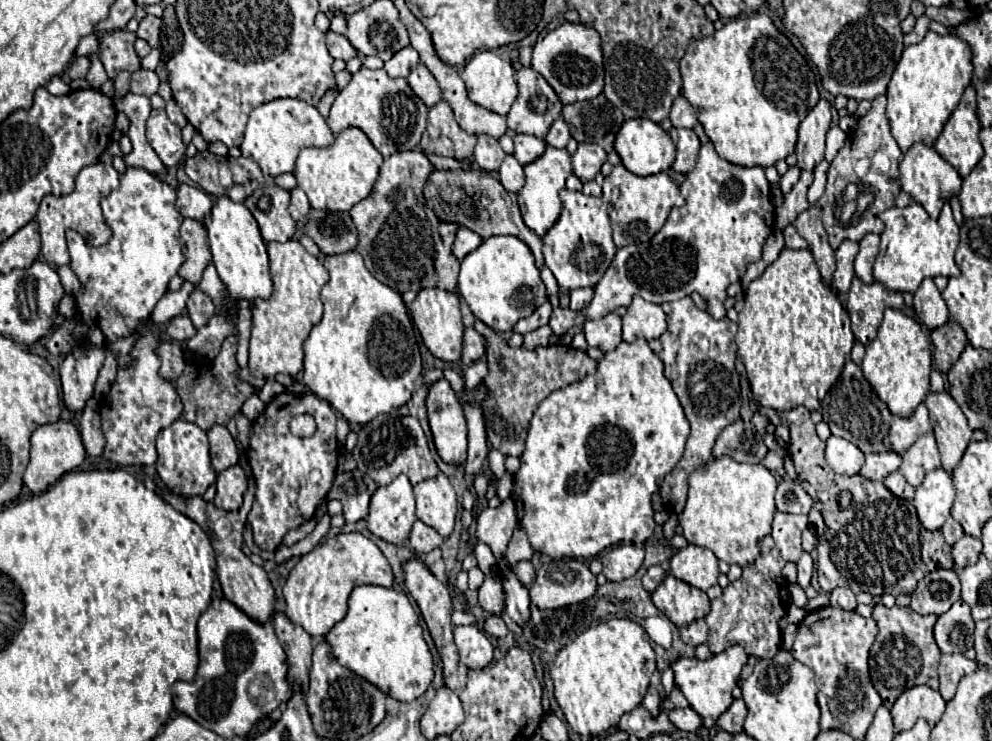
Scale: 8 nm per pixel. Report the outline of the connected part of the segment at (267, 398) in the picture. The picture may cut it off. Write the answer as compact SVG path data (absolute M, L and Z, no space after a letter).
M269 378L258 396L265 403L269 403L277 394L285 391L285 388L278 383L274 378Z

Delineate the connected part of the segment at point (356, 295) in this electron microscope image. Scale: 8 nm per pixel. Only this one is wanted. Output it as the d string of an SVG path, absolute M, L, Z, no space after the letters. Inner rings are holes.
M349 250L345 252L345 256L323 256L323 264L331 278L321 290L323 316L303 342L303 384L315 396L327 400L337 412L341 412L349 420L349 424L363 426L371 422L377 414L391 412L411 398L417 380L421 378L419 344L401 294L373 276L365 268L359 252Z

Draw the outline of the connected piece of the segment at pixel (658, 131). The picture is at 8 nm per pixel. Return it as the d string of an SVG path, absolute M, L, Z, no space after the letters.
M633 118L627 120L615 138L615 150L621 156L623 166L637 174L637 176L651 176L659 172L667 172L675 160L675 144L671 142L671 136L655 122L647 118Z

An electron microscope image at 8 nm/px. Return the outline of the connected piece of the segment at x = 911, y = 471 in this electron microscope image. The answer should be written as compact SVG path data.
M929 432L927 436L921 436L905 454L903 454L903 464L899 472L905 476L905 480L911 486L919 486L925 478L927 472L935 470L941 466L935 436Z

